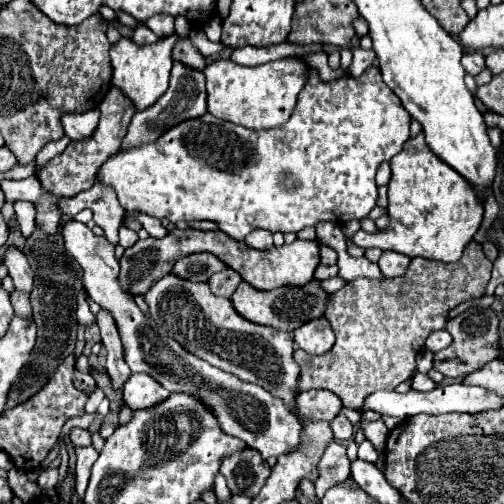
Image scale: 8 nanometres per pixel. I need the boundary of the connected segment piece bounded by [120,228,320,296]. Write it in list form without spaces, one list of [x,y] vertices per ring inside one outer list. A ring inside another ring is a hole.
[[[172,230],[164,238],[146,238],[138,240],[132,248],[124,252],[120,258],[120,286],[134,294],[144,294],[156,280],[164,278],[172,264],[182,258],[196,252],[210,252],[218,256],[228,268],[236,270],[244,282],[252,284],[256,290],[274,290],[280,286],[306,286],[314,280],[314,270],[320,264],[318,256],[318,242],[316,240],[296,240],[292,244],[284,244],[280,248],[270,248],[268,252],[256,252],[248,248],[244,242],[236,242],[230,236],[226,236],[220,230]]]

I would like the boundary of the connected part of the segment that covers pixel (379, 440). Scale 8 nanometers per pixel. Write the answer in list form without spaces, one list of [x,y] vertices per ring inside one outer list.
[[[360,418],[360,428],[362,428],[365,438],[371,441],[378,450],[385,450],[387,435],[390,431],[384,426],[382,419],[366,422],[364,418]]]

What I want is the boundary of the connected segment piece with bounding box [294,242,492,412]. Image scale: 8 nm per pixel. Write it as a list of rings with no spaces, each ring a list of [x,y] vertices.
[[[470,242],[464,250],[462,258],[452,264],[412,258],[406,274],[384,280],[356,278],[348,282],[344,288],[334,292],[326,304],[324,317],[330,322],[336,341],[330,352],[324,356],[310,356],[306,352],[294,352],[296,362],[302,368],[300,374],[300,390],[322,388],[334,392],[346,408],[360,412],[366,396],[378,390],[394,390],[400,382],[406,382],[416,372],[416,354],[424,348],[426,338],[434,330],[442,330],[448,320],[448,312],[462,302],[482,298],[486,284],[490,280],[492,262],[484,256],[482,246],[478,242]]]

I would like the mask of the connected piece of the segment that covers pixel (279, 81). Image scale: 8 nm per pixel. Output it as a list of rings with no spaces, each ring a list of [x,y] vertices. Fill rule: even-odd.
[[[282,58],[260,66],[240,66],[230,60],[214,60],[206,66],[206,104],[208,112],[250,130],[268,130],[280,126],[292,114],[296,98],[308,78],[308,68],[300,58]]]

